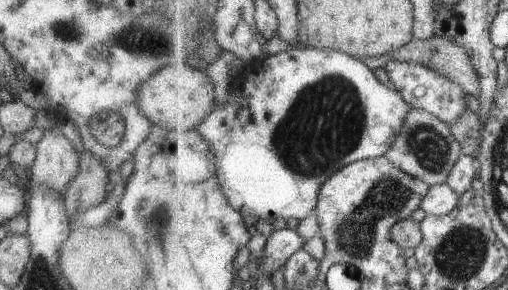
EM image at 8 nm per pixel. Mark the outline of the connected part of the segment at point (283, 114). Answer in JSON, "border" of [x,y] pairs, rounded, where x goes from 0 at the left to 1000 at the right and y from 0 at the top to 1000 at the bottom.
{"border":[[[583,155],[575,172],[555,179],[543,193],[526,203],[508,203],[502,214],[484,224],[480,252],[472,269],[455,279],[455,300],[449,317],[449,338],[443,355],[427,355],[425,379],[406,400],[388,445],[392,455],[419,497],[421,531],[427,534],[429,607],[435,621],[437,655],[445,676],[476,738],[500,745],[522,762],[539,762],[545,752],[585,752],[602,759],[606,745],[614,745],[614,731],[624,728],[632,690],[634,648],[661,603],[669,586],[681,583],[689,566],[713,555],[715,548],[750,545],[760,524],[772,510],[780,476],[787,469],[791,434],[797,434],[799,400],[811,379],[811,366],[797,345],[791,317],[768,303],[764,290],[756,290],[744,262],[740,241],[732,241],[720,214],[713,214],[697,193],[677,176],[661,176],[644,162],[642,169],[608,162],[604,155]]]}

